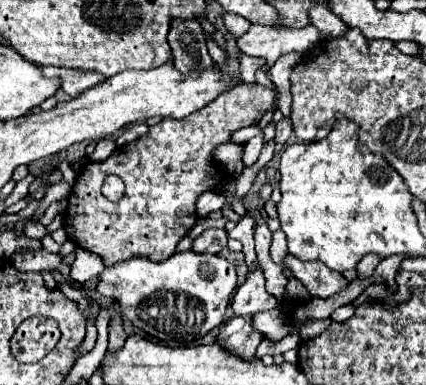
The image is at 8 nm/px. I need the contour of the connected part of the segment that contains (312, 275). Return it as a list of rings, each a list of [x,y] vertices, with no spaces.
[[[287,254],[283,266],[307,288],[311,296],[329,298],[331,294],[339,292],[345,284],[349,284],[341,272],[327,268],[321,262],[301,262],[293,254]]]

